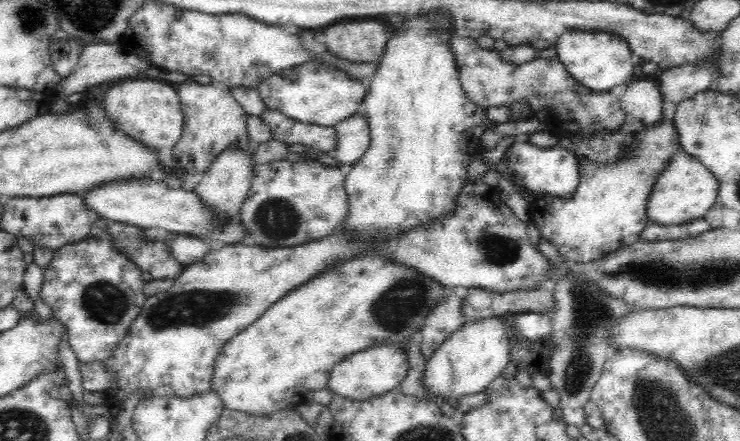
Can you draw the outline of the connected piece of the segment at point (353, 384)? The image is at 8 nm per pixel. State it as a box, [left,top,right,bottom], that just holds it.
[327,344,409,401]

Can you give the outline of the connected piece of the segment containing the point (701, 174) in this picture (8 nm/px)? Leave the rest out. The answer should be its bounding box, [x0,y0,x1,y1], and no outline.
[646,151,718,226]

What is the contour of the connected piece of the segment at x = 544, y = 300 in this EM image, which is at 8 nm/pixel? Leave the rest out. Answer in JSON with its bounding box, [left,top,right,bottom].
[461,282,554,322]

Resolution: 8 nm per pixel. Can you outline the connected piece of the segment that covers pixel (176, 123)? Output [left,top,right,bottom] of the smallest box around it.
[100,78,184,164]

